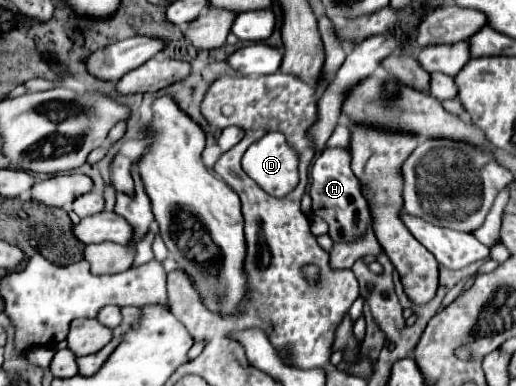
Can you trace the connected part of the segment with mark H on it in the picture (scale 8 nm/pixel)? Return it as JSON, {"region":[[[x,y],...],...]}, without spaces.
{"region":[[[327,147],[313,163],[311,163],[311,187],[309,193],[313,197],[313,213],[323,217],[329,223],[329,235],[333,241],[353,239],[361,235],[369,223],[367,201],[361,193],[361,183],[351,171],[351,155],[345,147]]]}

